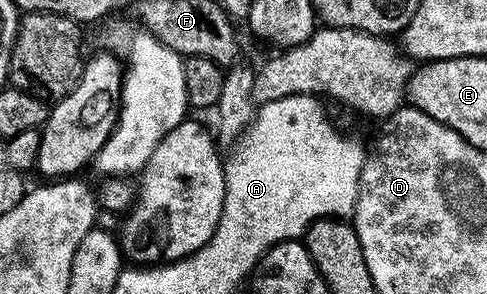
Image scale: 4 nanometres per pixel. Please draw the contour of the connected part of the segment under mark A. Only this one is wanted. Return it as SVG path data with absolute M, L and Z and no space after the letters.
M309 95L296 97L281 97L277 101L268 101L266 105L260 106L256 110L252 124L245 130L240 138L239 147L234 148L227 157L227 168L225 171L225 202L221 218L217 224L217 230L213 232L213 237L201 249L209 253L209 269L217 269L217 277L246 277L256 270L258 261L262 255L279 242L286 239L297 239L304 234L305 230L318 219L345 219L352 214L353 206L357 203L357 188L361 186L361 168L365 162L366 150L361 150L361 145L357 141L352 141L349 137L340 137L337 133L329 133L333 129L331 122L325 118L325 113L316 105L314 98Z

